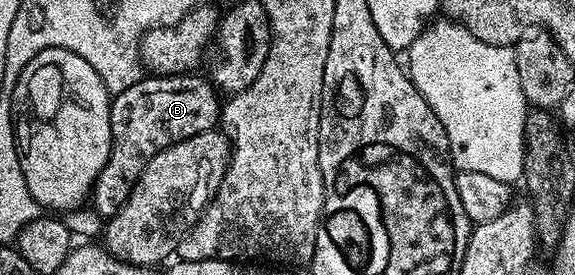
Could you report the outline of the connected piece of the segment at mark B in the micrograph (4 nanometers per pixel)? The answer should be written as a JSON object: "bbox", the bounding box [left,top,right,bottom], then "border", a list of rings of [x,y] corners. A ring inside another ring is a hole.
{"bbox":[92,75,220,219],"border":[[[146,75],[124,91],[113,94],[110,102],[110,154],[108,163],[94,180],[92,208],[104,219],[121,209],[130,197],[134,184],[141,179],[144,167],[157,153],[204,131],[220,121],[220,93],[205,76]]]}

